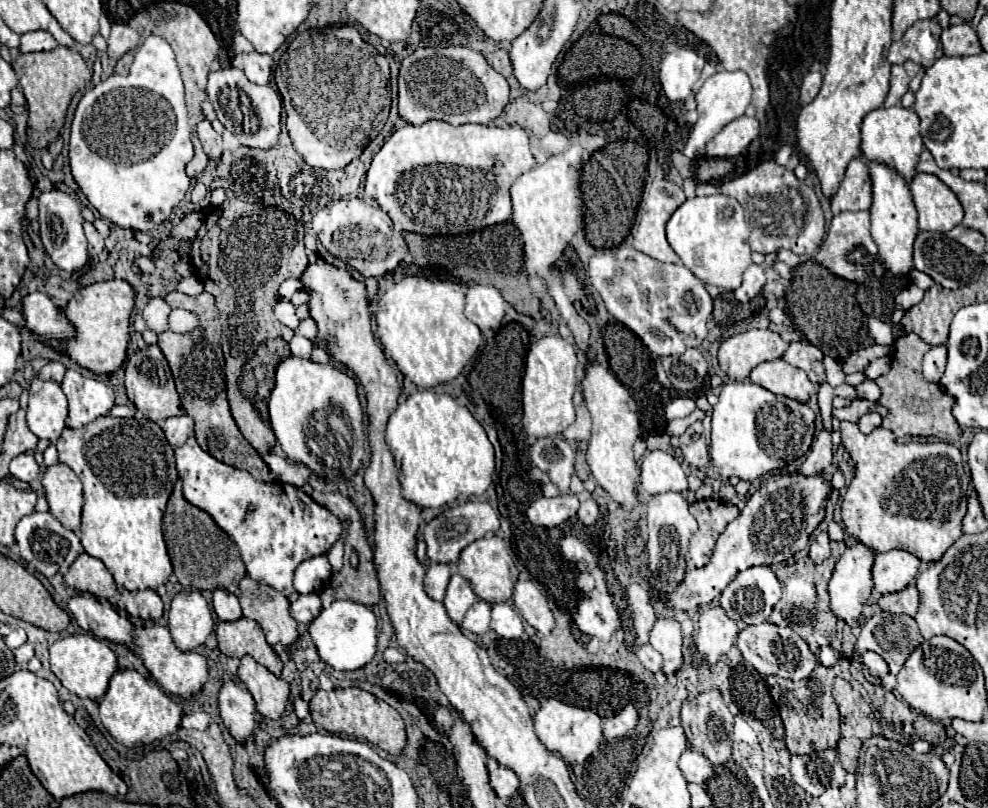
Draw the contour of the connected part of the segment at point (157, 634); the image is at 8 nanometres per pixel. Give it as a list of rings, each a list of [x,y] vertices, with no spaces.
[[[150,626],[150,628],[136,628],[136,646],[134,652],[142,658],[148,672],[154,676],[154,680],[160,684],[162,690],[182,698],[188,702],[188,696],[200,694],[204,682],[208,680],[208,664],[206,658],[198,652],[182,652],[172,642],[170,630],[164,626]]]

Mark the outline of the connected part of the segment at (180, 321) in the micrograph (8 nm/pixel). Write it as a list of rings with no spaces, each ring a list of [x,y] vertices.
[[[172,310],[168,322],[170,322],[170,330],[178,334],[188,334],[194,328],[198,328],[198,316],[186,310]]]

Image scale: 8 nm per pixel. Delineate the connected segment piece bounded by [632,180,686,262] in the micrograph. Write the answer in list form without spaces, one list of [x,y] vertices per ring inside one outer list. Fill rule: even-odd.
[[[654,180],[642,208],[640,224],[634,232],[632,246],[660,262],[678,262],[676,252],[666,240],[664,226],[684,200],[686,196],[678,184],[672,180]]]

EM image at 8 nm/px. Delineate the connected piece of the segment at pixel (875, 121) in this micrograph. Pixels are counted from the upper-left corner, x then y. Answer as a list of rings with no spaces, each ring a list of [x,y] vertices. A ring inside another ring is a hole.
[[[902,106],[892,108],[878,108],[870,112],[862,122],[862,158],[868,162],[882,162],[888,168],[896,170],[906,184],[912,182],[916,174],[916,164],[920,158],[920,152],[924,148],[922,136],[920,136],[920,120],[914,110],[906,110]]]

